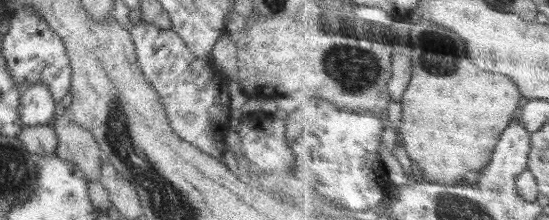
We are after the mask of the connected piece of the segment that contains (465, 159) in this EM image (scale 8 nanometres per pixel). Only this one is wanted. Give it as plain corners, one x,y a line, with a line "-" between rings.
422,20
412,22
413,81
402,99
405,149
423,169
423,181
458,184
468,173
484,170
495,157
504,132
526,101
510,77
474,69
468,43
452,30

